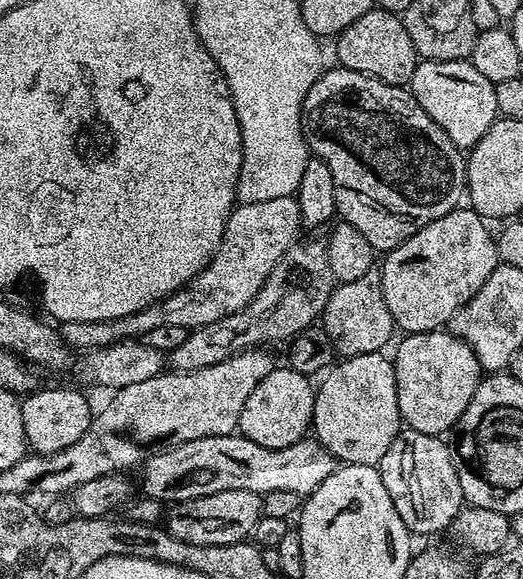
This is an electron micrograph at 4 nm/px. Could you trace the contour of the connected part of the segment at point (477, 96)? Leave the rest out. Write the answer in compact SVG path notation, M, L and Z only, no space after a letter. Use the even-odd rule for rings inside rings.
M421 60L407 85L415 102L427 110L431 122L438 124L462 150L473 148L499 118L493 86L469 60Z

